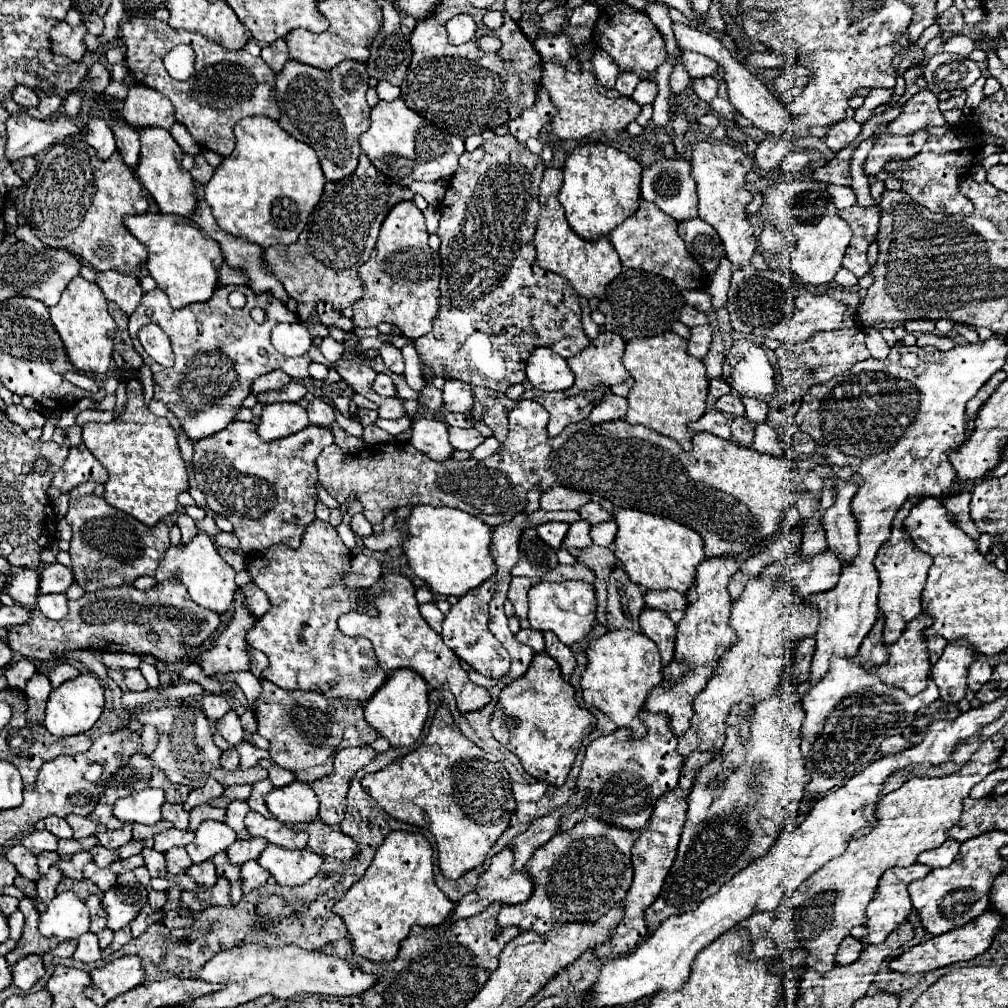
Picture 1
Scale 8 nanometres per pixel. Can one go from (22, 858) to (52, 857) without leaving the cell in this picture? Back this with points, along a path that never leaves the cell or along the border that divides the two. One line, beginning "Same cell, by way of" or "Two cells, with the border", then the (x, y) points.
Two cells, with the border (36, 857), (38, 871), (40, 875)

